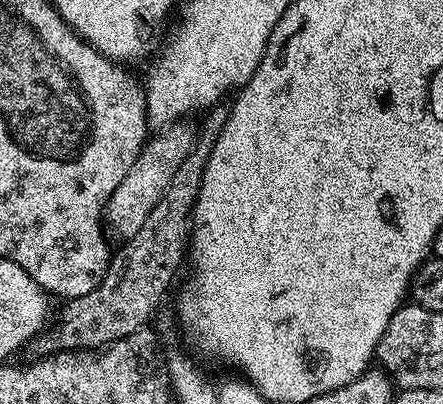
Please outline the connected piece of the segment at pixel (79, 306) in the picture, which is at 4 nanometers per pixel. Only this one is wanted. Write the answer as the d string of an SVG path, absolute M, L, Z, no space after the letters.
M212 108L207 111L204 127L199 127L198 141L181 162L178 172L166 188L165 194L154 205L142 228L123 243L121 250L113 253L108 262L108 275L86 296L67 299L64 311L52 331L41 333L34 346L45 355L52 356L61 350L90 350L108 346L111 342L130 336L130 332L145 329L164 294L172 282L180 261L186 258L186 243L192 233L192 210L202 184L204 169L212 151L212 145L222 132L228 119L228 110Z

